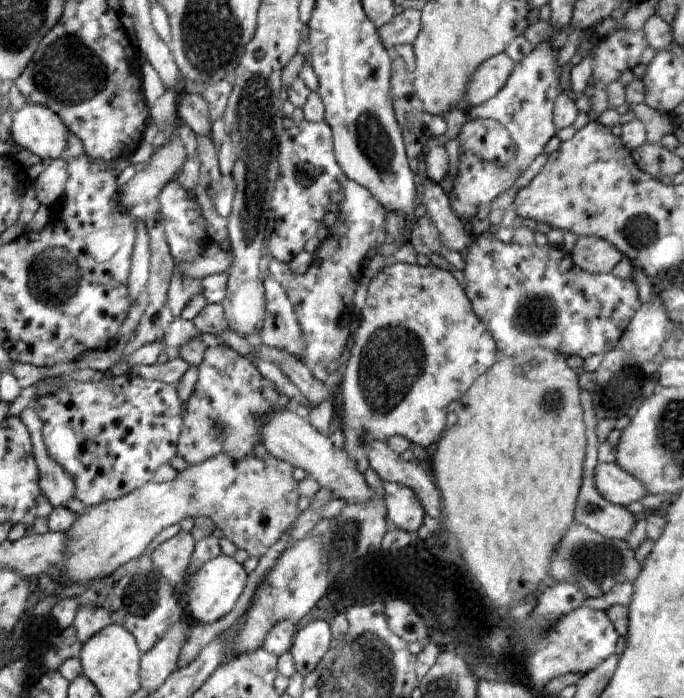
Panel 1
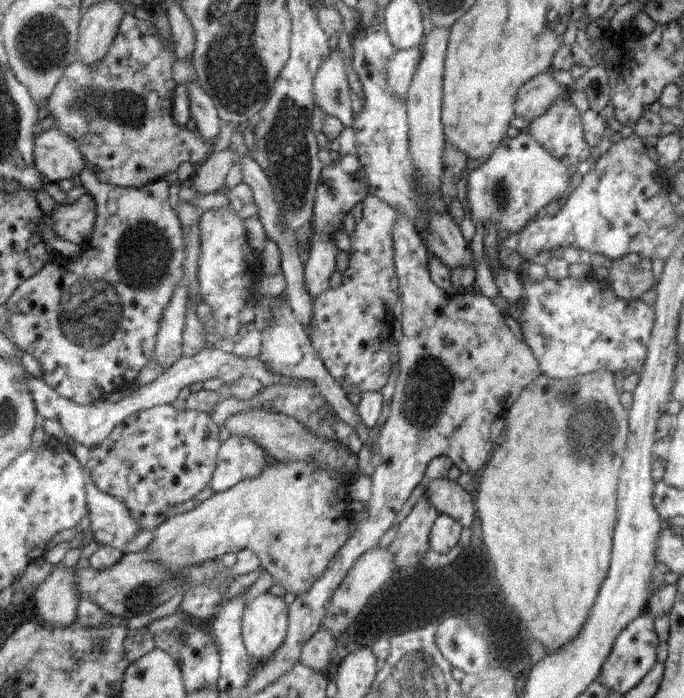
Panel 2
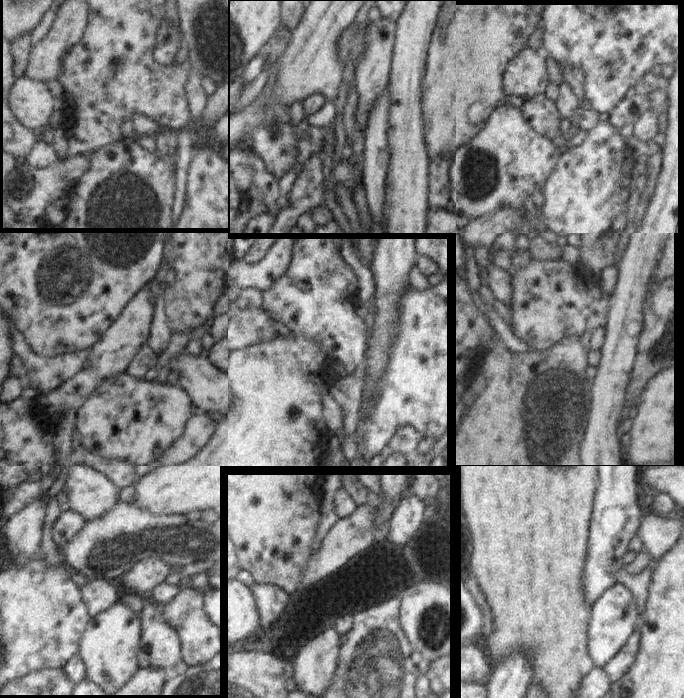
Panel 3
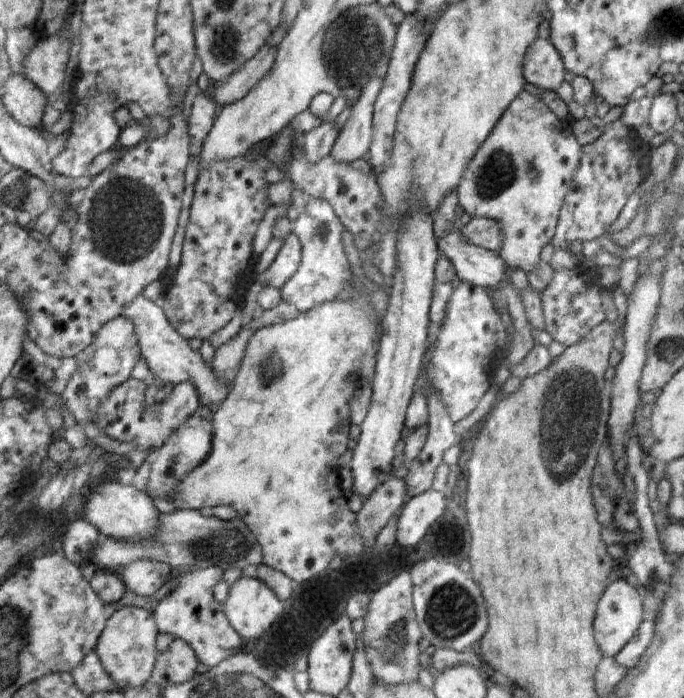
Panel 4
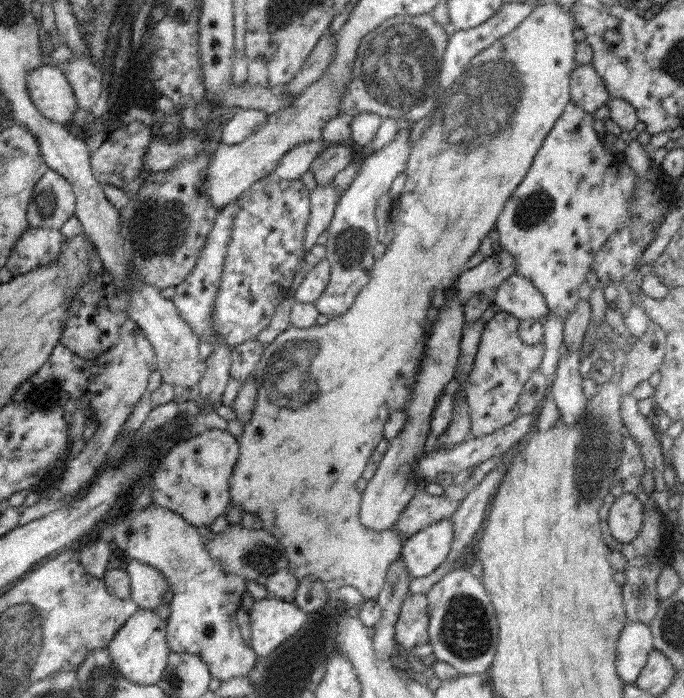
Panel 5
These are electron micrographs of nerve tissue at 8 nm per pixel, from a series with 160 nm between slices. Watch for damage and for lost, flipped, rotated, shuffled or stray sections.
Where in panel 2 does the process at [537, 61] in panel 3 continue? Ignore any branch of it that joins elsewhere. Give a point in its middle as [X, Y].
[536, 95]

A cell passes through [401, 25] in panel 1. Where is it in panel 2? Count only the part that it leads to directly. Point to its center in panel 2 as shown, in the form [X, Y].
[402, 65]

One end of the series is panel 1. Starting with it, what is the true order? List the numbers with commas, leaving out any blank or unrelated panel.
1, 2, 3, 4, 5

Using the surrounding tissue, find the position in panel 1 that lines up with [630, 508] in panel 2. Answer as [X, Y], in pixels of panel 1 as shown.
[595, 486]

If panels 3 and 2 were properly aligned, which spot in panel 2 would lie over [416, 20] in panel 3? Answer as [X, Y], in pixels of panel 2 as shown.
[437, 47]

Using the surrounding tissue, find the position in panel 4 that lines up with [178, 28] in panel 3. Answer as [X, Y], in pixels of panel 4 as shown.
[176, 33]

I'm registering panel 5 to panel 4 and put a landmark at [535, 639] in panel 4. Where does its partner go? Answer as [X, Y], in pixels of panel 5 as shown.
[541, 667]

